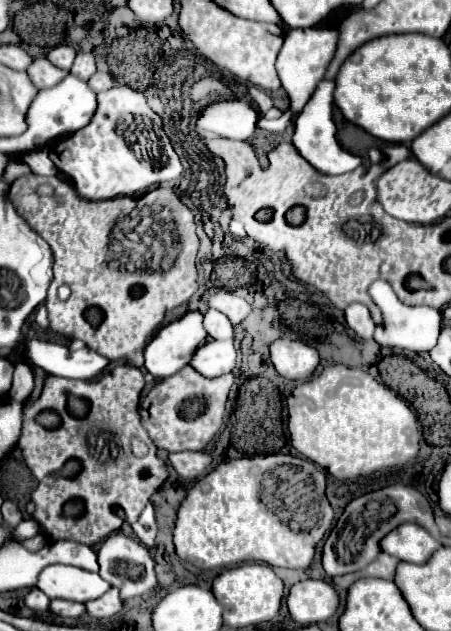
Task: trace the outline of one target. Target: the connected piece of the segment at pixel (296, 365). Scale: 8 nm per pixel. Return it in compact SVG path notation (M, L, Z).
M277 338L269 344L269 352L275 370L287 380L303 382L311 378L319 366L317 350L301 340Z

